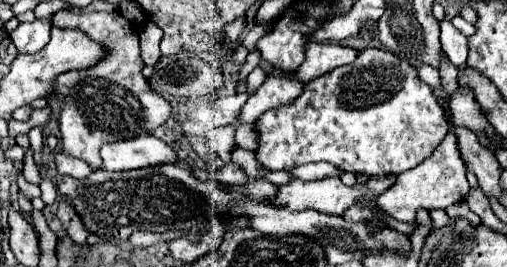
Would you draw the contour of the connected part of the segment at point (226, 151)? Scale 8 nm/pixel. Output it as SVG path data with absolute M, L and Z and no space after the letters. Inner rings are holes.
M234 126L218 128L216 130L216 152L220 160L226 164L230 160L230 148L234 148Z

